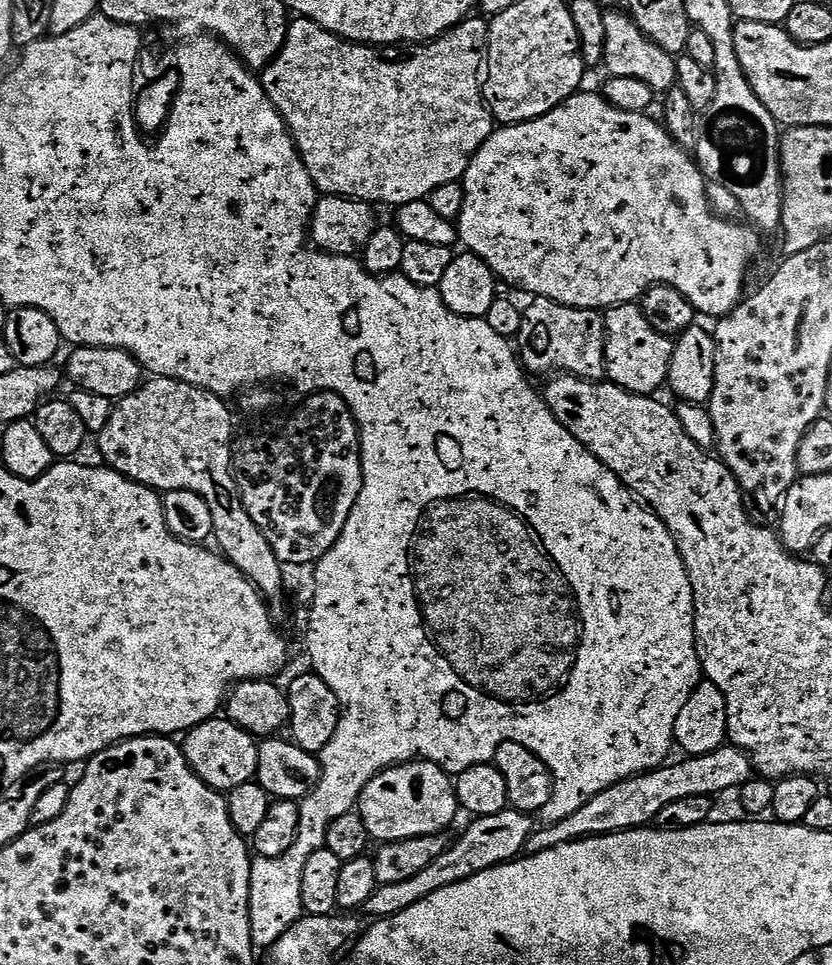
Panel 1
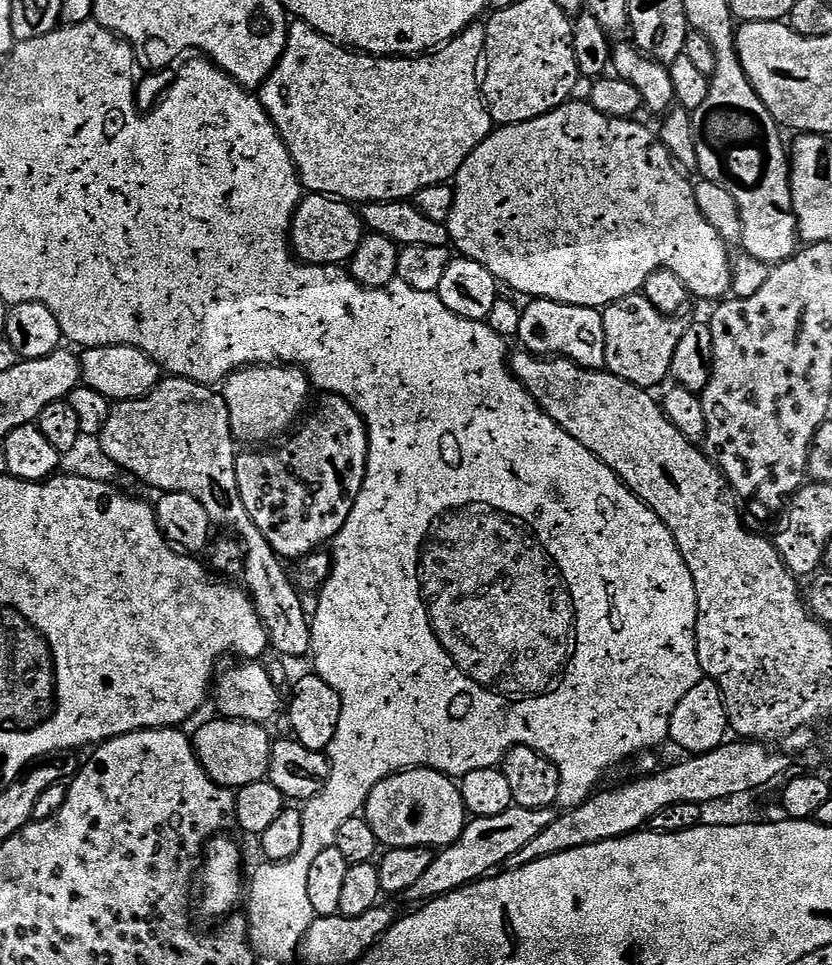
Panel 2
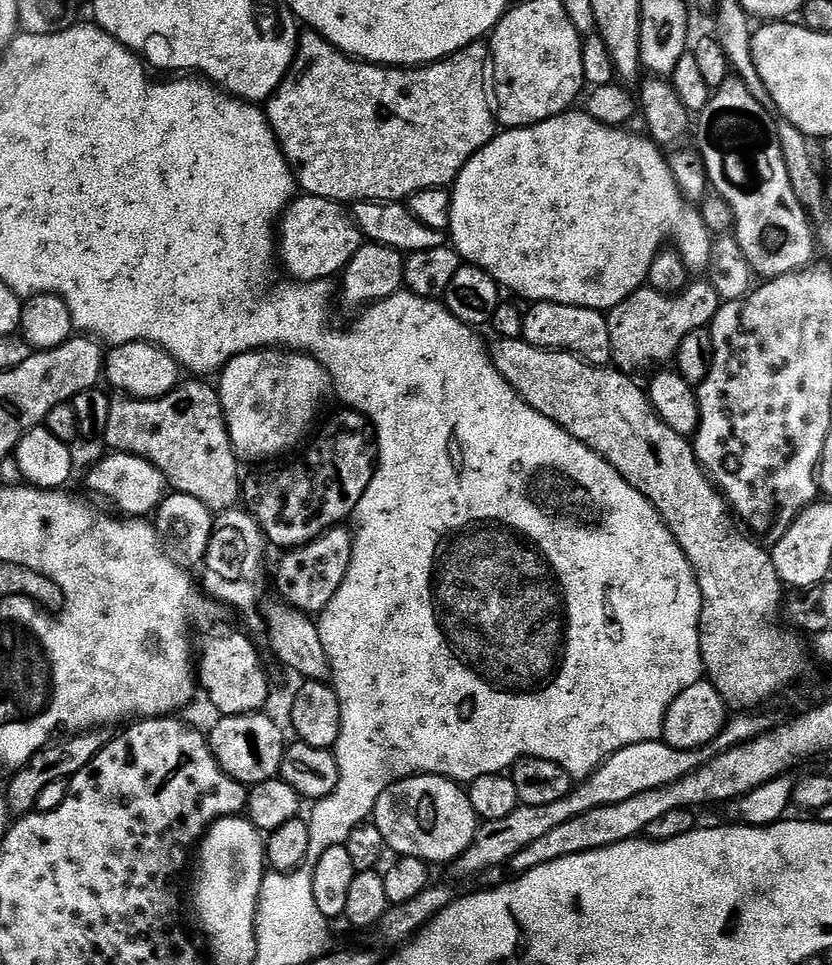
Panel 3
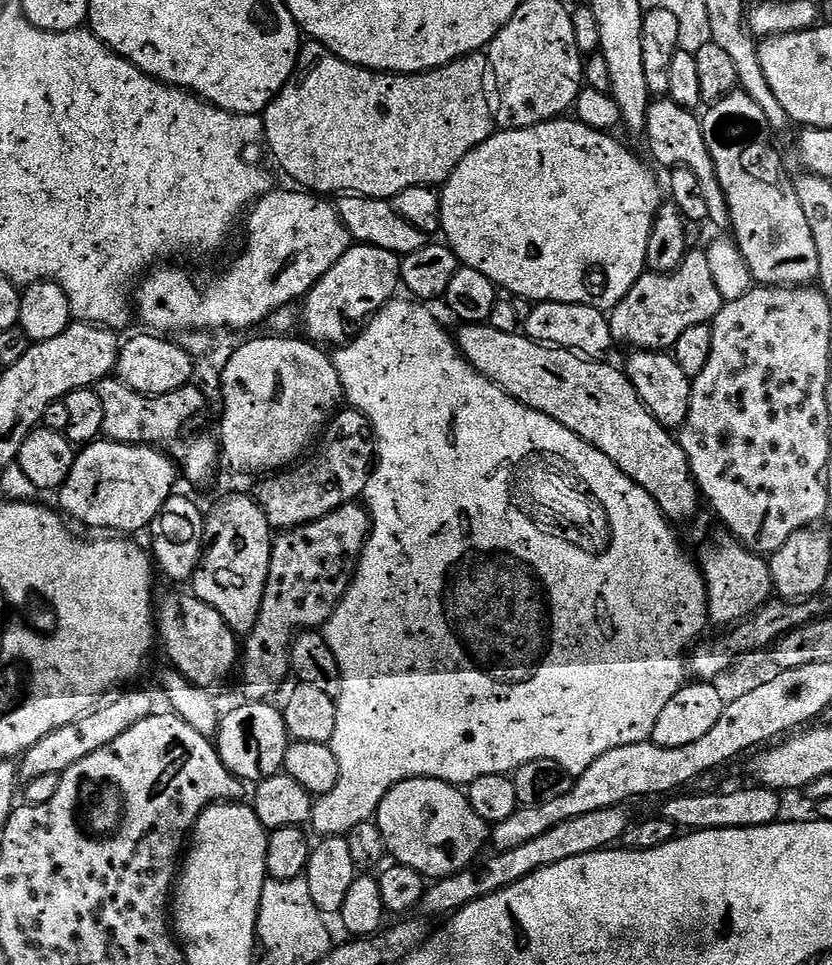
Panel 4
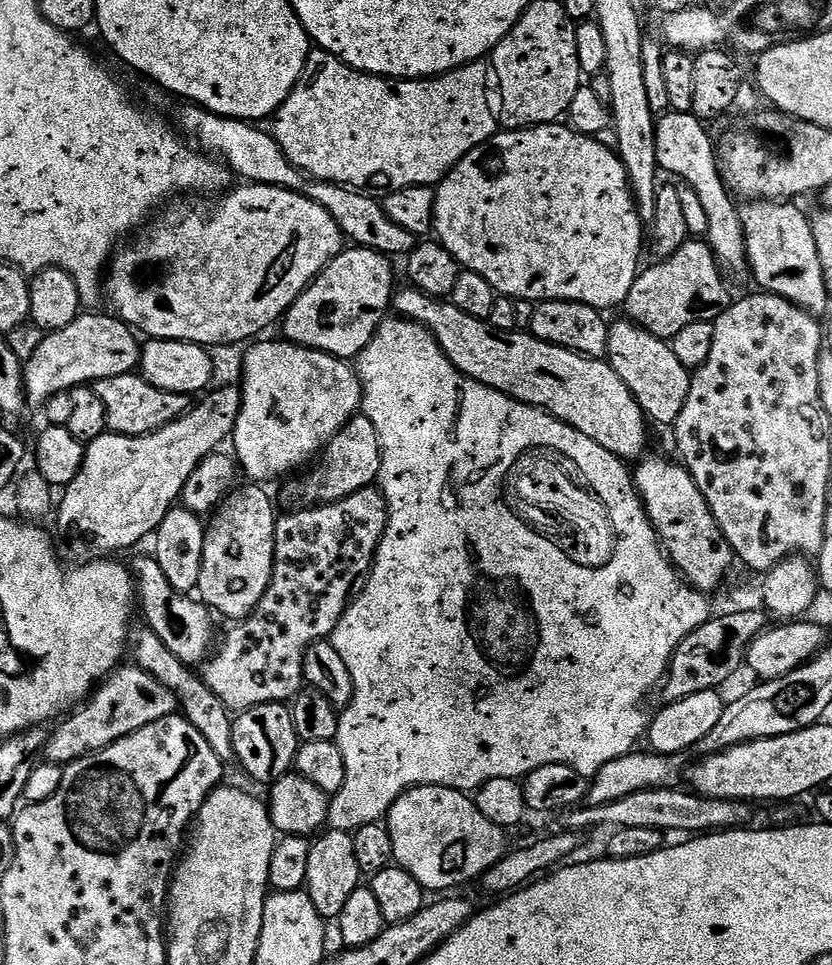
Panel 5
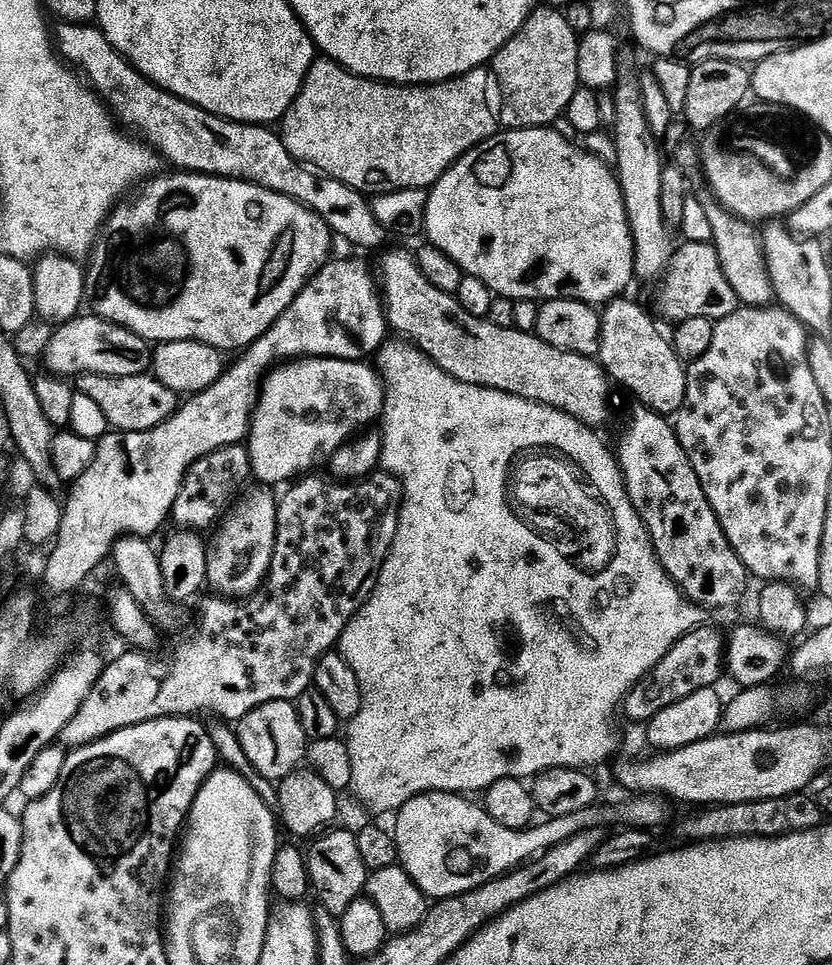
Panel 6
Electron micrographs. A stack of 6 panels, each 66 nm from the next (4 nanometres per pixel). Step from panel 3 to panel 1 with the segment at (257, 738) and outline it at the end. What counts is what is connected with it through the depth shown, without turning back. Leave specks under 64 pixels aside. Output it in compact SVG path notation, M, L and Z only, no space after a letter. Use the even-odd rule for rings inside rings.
M213 718L189 728L183 737L182 747L194 774L198 774L198 778L202 778L202 782L209 784L216 792L227 794L238 786L255 781L260 749L257 737L237 724L231 724L226 718Z

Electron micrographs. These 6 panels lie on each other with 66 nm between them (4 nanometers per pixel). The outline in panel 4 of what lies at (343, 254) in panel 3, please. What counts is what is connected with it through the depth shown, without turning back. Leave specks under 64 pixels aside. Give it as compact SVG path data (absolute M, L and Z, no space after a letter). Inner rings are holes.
M273 190L256 201L246 216L248 241L244 244L244 253L229 266L228 272L214 277L205 288L199 288L195 278L180 268L160 266L149 271L134 292L139 319L141 316L156 334L172 334L168 333L172 331L187 334L204 332L208 328L252 328L263 320L265 323L279 308L295 305L296 299L299 301L307 297L309 290L327 274L334 262L338 262L338 258L342 258L342 254L346 254L354 241L346 230L335 203L327 204L324 201L327 199L307 190L292 191L296 192Z

